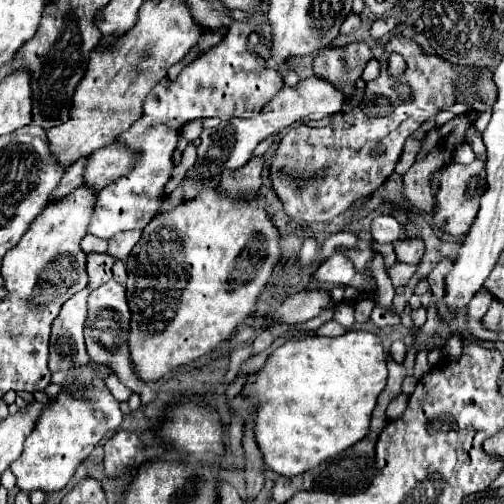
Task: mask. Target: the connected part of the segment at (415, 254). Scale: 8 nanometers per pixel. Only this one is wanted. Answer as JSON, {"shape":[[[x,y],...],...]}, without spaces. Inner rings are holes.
{"shape":[[[403,239],[393,243],[395,247],[395,255],[399,263],[407,263],[407,265],[419,265],[421,257],[423,257],[423,241],[421,239]]]}

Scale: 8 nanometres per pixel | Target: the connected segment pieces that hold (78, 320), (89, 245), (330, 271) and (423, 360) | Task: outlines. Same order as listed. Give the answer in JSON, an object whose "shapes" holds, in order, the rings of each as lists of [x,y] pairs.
{"shapes":[[[[83,289],[71,299],[67,299],[61,307],[61,313],[53,321],[49,343],[51,371],[67,371],[71,367],[89,363],[89,355],[83,343],[83,323],[87,317],[89,293],[89,289]]],[[[85,235],[83,243],[81,243],[81,249],[85,253],[105,253],[107,251],[107,241],[103,239],[97,239],[93,235]]],[[[335,251],[325,263],[319,265],[319,269],[315,271],[313,277],[315,283],[333,283],[333,285],[351,285],[355,289],[369,289],[375,287],[375,279],[373,277],[363,277],[361,273],[355,271],[355,267],[351,263],[347,263],[347,259],[341,259],[341,253]]],[[[421,349],[416,354],[413,377],[418,380],[430,371],[427,355],[428,351],[425,349]]]]}

